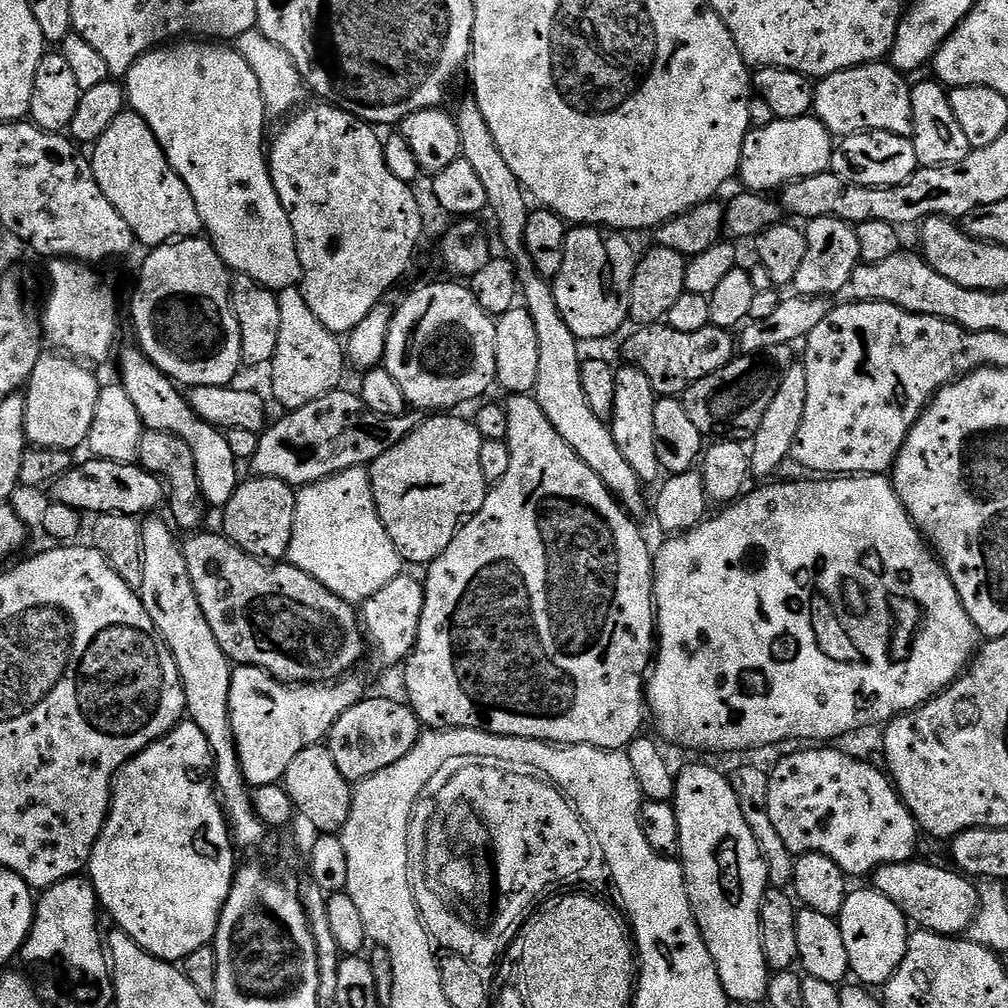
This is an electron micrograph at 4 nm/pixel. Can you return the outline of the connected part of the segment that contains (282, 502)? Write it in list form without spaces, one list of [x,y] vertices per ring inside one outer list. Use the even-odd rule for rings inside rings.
[[[256,476],[252,480],[245,479],[234,490],[234,498],[222,510],[224,516],[223,535],[233,544],[239,546],[248,556],[256,556],[259,560],[280,562],[287,557],[290,538],[294,534],[294,510],[296,509],[297,489],[278,478]]]

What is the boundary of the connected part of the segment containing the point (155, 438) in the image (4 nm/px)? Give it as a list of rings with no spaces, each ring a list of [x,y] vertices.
[[[145,431],[143,438],[138,442],[138,454],[136,455],[141,468],[150,474],[159,476],[166,489],[166,509],[171,523],[181,533],[191,534],[201,527],[204,515],[210,512],[207,502],[202,494],[202,486],[198,486],[198,470],[194,466],[194,454],[190,454],[190,446],[182,442],[174,434],[165,432]]]

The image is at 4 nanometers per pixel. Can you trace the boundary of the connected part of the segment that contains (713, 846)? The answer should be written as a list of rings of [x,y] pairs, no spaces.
[[[688,764],[681,772],[679,769],[675,777],[674,807],[678,814],[680,835],[678,859],[684,868],[684,881],[688,887],[690,906],[698,922],[698,930],[706,942],[706,950],[710,950],[710,958],[714,958],[718,978],[729,1001],[756,1004],[760,1000],[761,1003],[768,995],[770,979],[760,933],[760,907],[764,901],[764,893],[770,887],[767,864],[759,852],[758,842],[755,841],[749,823],[742,816],[742,809],[738,806],[737,795],[734,794],[729,777],[724,772],[722,774],[708,764]]]

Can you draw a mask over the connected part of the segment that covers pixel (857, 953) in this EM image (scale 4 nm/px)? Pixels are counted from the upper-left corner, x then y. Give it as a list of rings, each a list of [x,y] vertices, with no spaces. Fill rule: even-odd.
[[[865,886],[849,891],[842,906],[838,923],[846,942],[846,954],[850,954],[850,972],[865,986],[883,986],[898,970],[902,958],[908,953],[910,921],[881,892]]]

